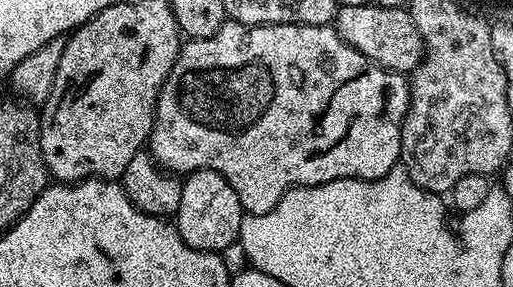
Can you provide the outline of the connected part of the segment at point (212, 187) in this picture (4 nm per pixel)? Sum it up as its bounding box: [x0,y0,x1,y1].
[175,168,245,253]

